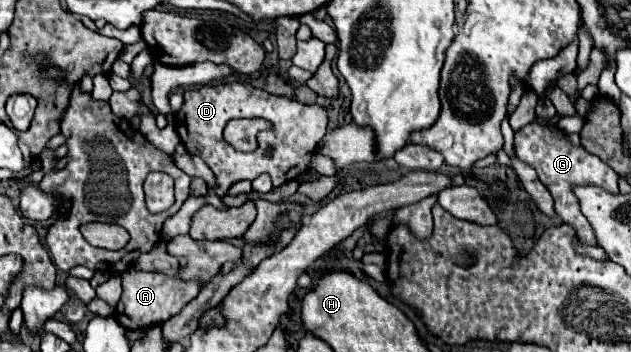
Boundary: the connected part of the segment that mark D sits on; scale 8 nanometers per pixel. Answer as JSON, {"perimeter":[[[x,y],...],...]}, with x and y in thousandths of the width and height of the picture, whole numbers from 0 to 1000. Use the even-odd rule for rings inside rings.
{"perimeter":[[[323,239],[292,261],[292,295],[279,324],[276,358],[301,438],[314,438],[342,494],[342,551],[355,557],[361,528],[374,511],[403,511],[425,489],[434,528],[469,511],[491,477],[491,455],[504,426],[507,398],[517,381],[520,330],[510,301],[475,295],[460,278],[434,273],[422,256],[409,256],[396,239]],[[368,335],[425,335],[434,364],[412,381],[412,415],[403,432],[371,426],[355,392],[352,369]]]}

